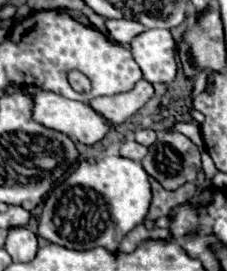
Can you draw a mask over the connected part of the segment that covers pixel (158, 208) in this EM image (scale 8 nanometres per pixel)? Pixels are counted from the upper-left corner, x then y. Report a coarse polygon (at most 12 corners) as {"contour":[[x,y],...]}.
{"contour":[[154,178],[146,218],[156,222],[174,206],[188,202],[194,184],[168,192]]}

